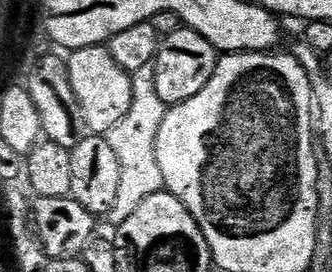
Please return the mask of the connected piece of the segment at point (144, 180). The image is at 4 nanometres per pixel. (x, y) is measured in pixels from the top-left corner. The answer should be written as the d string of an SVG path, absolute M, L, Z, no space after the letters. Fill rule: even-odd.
M150 61L132 74L132 107L128 107L128 115L124 115L124 119L120 119L120 123L116 123L116 127L105 134L107 143L112 146L112 151L116 151L116 159L120 162L120 191L116 191L116 203L112 203L108 214L111 226L122 225L124 219L130 218L132 211L136 211L136 207L140 207L140 203L148 199L148 195L156 195L166 188L164 175L160 172L160 162L156 160L156 135L160 135L160 123L164 123L167 108L164 99L156 95L156 71L154 62Z

